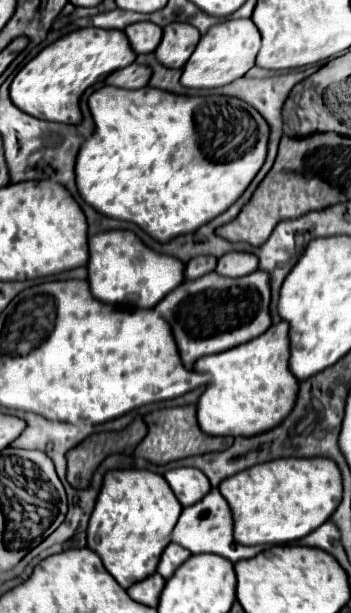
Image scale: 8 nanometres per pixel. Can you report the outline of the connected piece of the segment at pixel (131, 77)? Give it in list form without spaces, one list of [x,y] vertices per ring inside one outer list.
[[[132,63],[130,67],[118,69],[112,75],[108,75],[106,83],[114,85],[114,87],[124,87],[124,89],[140,89],[140,87],[148,85],[150,77],[152,77],[152,69],[150,67]]]

